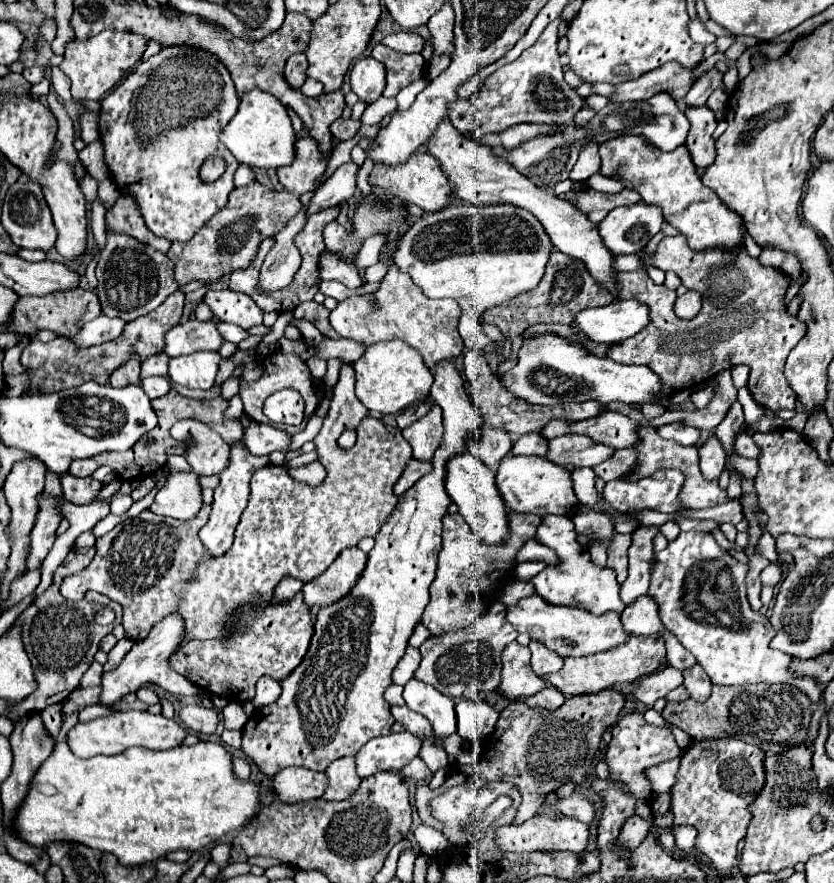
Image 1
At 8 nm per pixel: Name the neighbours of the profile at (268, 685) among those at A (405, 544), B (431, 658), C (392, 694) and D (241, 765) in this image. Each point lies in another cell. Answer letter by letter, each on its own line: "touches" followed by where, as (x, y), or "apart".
A: touches (275, 700)
B: apart
C: apart
D: apart

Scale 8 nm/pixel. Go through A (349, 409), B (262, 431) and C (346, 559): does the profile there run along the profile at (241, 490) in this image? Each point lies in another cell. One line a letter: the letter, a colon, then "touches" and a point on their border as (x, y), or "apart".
A: touches (238, 521)
B: touches (250, 451)
C: apart

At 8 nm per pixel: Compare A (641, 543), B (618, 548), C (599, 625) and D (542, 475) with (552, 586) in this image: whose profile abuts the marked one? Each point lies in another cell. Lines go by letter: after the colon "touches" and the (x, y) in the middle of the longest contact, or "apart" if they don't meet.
A: touches (619, 595)
B: touches (613, 571)
C: touches (576, 607)
D: touches (555, 514)

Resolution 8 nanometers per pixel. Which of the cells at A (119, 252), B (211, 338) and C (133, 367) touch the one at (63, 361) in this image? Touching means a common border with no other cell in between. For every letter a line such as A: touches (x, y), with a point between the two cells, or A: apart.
A: touches (155, 308)
B: touches (166, 333)
C: touches (123, 365)

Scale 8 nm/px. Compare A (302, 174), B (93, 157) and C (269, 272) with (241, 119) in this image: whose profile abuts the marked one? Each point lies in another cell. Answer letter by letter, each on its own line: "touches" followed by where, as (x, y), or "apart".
A: touches (294, 157)
B: apart
C: apart

